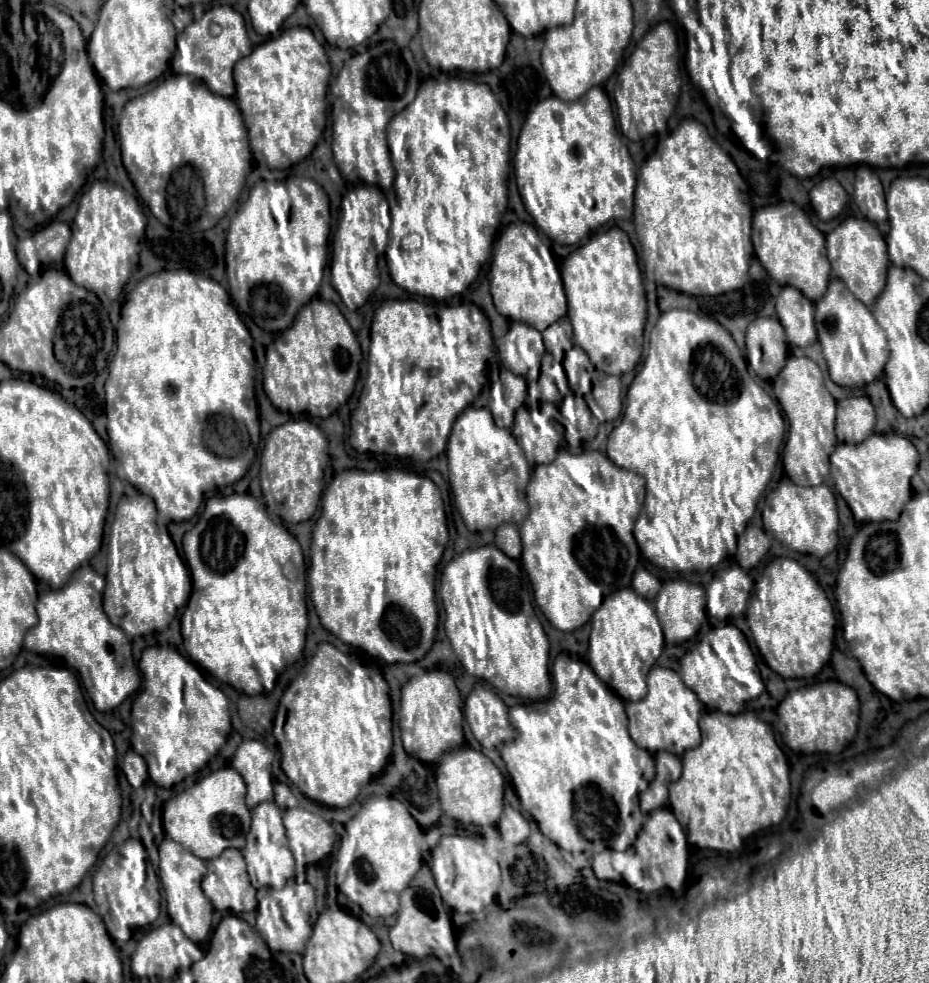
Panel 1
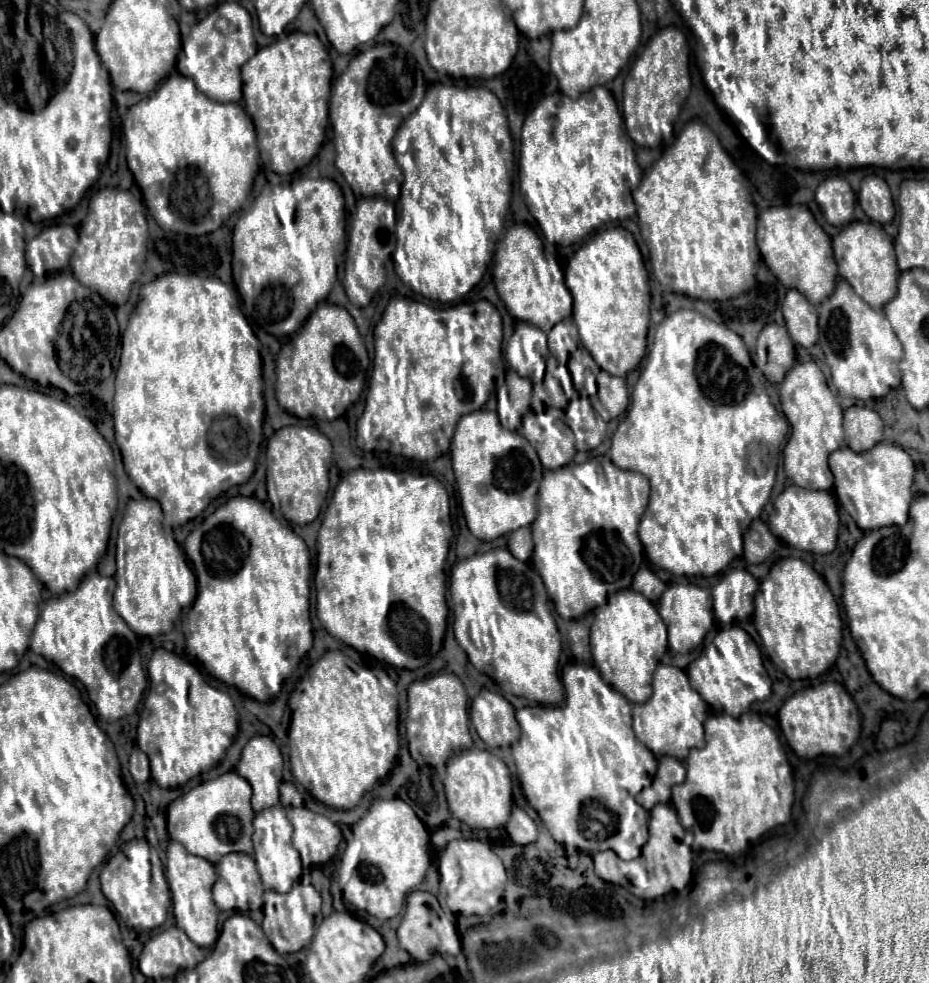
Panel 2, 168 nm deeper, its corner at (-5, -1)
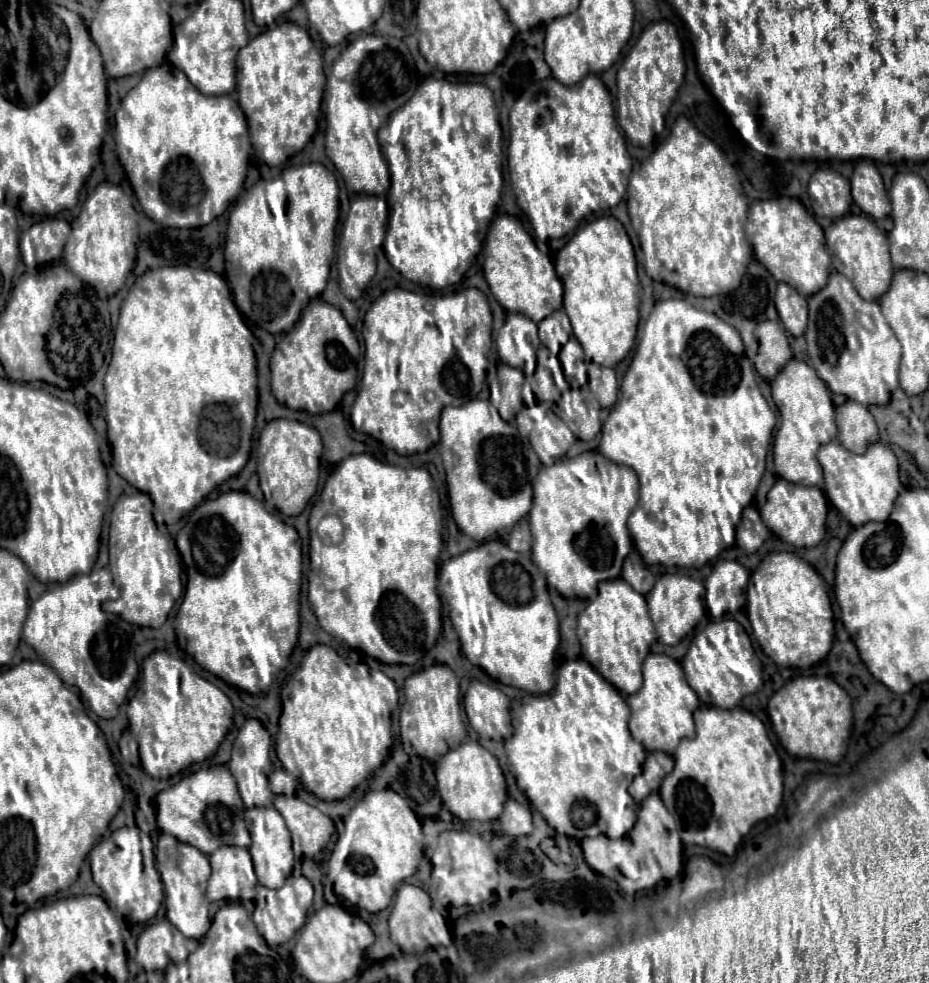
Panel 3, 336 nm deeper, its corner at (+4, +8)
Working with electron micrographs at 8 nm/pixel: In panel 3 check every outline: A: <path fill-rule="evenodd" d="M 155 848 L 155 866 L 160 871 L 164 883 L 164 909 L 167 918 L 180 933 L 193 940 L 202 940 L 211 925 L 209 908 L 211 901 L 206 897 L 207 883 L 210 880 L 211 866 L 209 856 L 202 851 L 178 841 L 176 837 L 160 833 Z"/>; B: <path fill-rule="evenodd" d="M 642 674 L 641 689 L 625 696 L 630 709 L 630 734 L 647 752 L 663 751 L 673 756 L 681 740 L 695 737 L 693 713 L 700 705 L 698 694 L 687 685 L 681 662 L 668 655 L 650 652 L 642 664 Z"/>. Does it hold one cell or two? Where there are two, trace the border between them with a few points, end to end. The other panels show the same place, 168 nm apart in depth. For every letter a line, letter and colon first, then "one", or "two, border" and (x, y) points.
A: one
B: one

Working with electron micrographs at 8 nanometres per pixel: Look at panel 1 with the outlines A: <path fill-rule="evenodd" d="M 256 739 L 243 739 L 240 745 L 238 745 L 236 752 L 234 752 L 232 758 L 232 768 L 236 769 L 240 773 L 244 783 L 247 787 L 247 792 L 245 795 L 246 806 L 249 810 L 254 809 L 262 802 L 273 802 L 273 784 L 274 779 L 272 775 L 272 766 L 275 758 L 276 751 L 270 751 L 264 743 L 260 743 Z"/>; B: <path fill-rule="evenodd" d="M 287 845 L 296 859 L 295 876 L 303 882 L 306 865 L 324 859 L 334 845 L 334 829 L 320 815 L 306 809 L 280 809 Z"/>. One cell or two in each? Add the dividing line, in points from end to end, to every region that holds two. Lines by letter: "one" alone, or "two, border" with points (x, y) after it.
A: one
B: one

